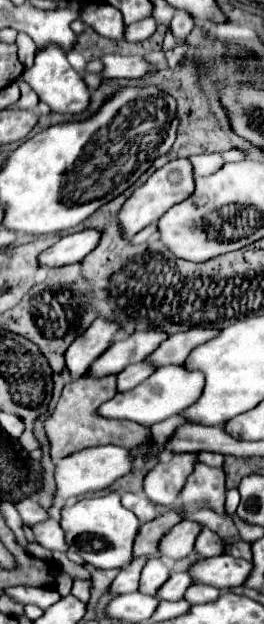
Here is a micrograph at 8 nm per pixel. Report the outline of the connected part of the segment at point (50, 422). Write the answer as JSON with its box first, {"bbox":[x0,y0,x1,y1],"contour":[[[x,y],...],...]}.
{"bbox":[44,376,148,462],"contour":[[[106,376],[104,380],[78,378],[64,386],[54,412],[44,420],[44,432],[50,442],[50,458],[54,462],[88,446],[116,444],[124,448],[134,448],[136,444],[140,444],[140,440],[148,440],[148,428],[140,424],[96,416],[96,408],[106,400],[110,400],[114,394],[116,394],[116,376]]]}

